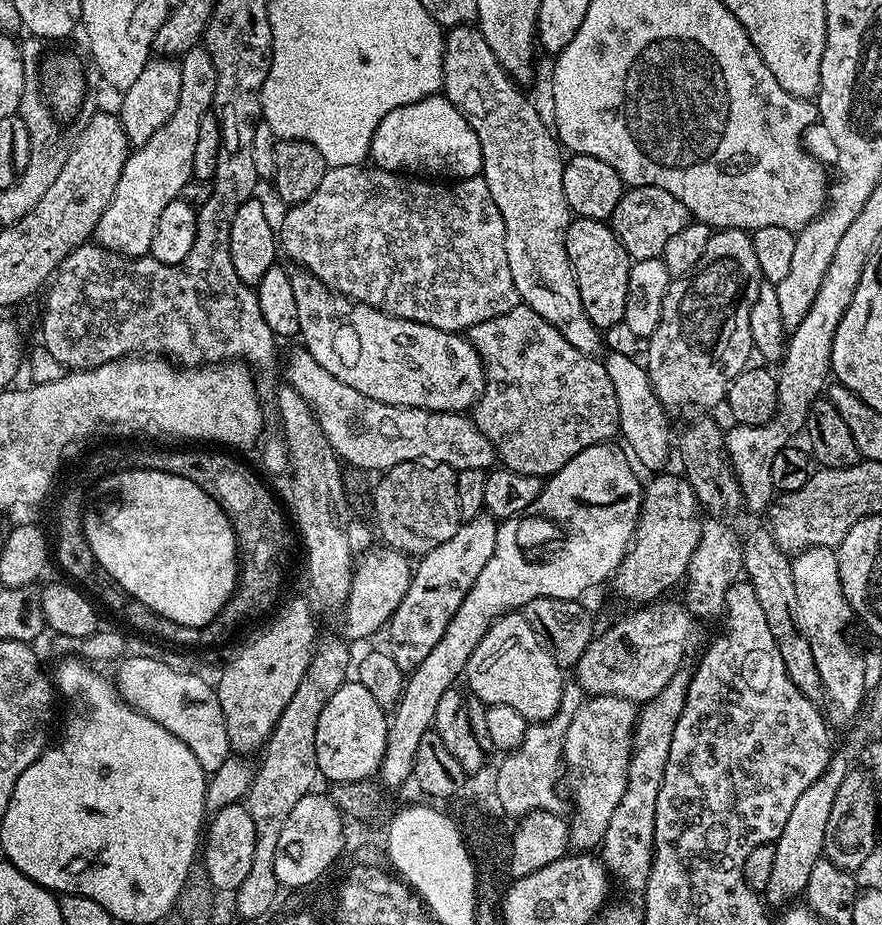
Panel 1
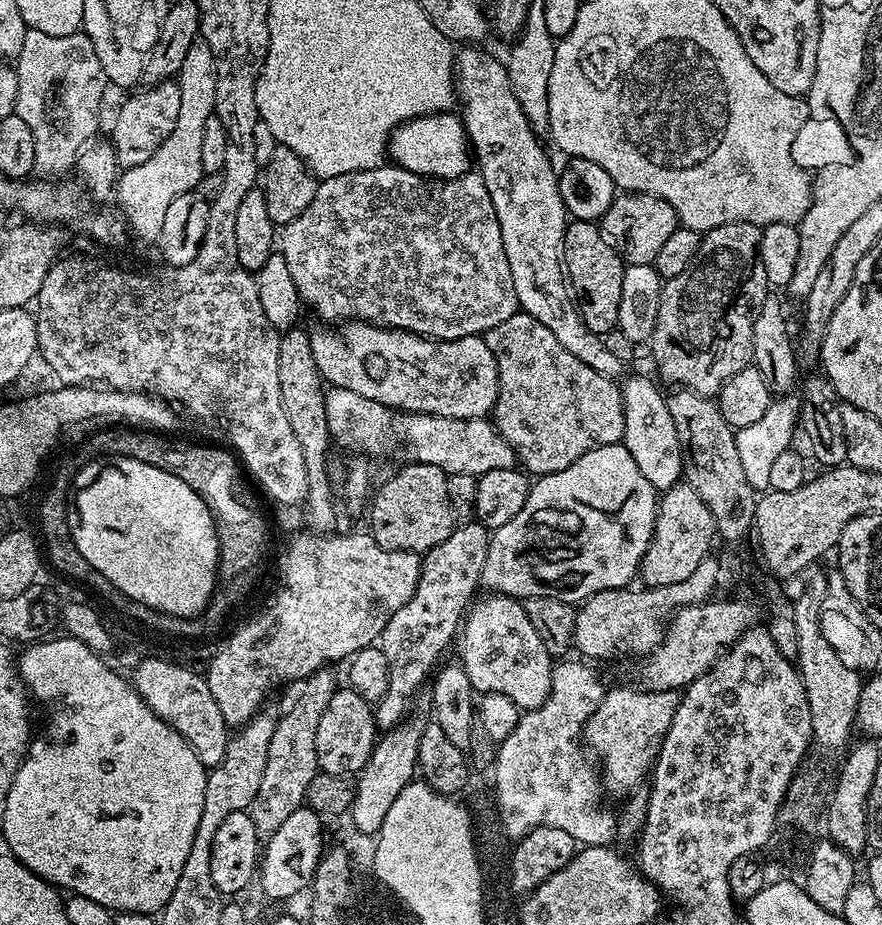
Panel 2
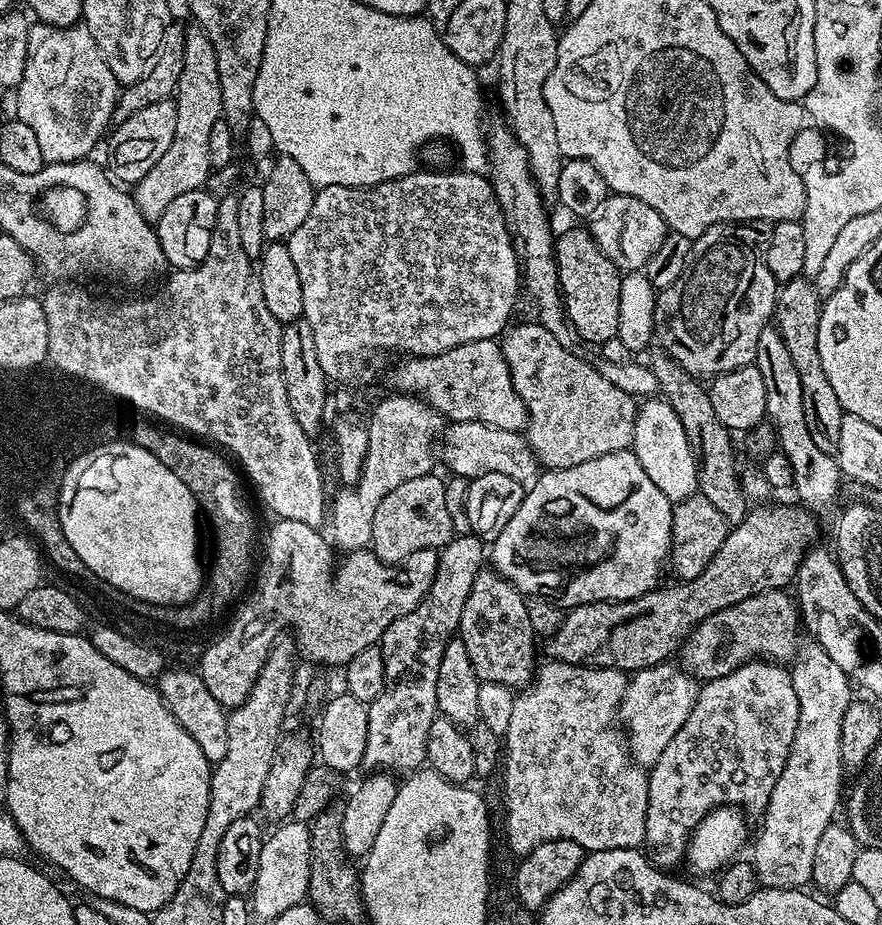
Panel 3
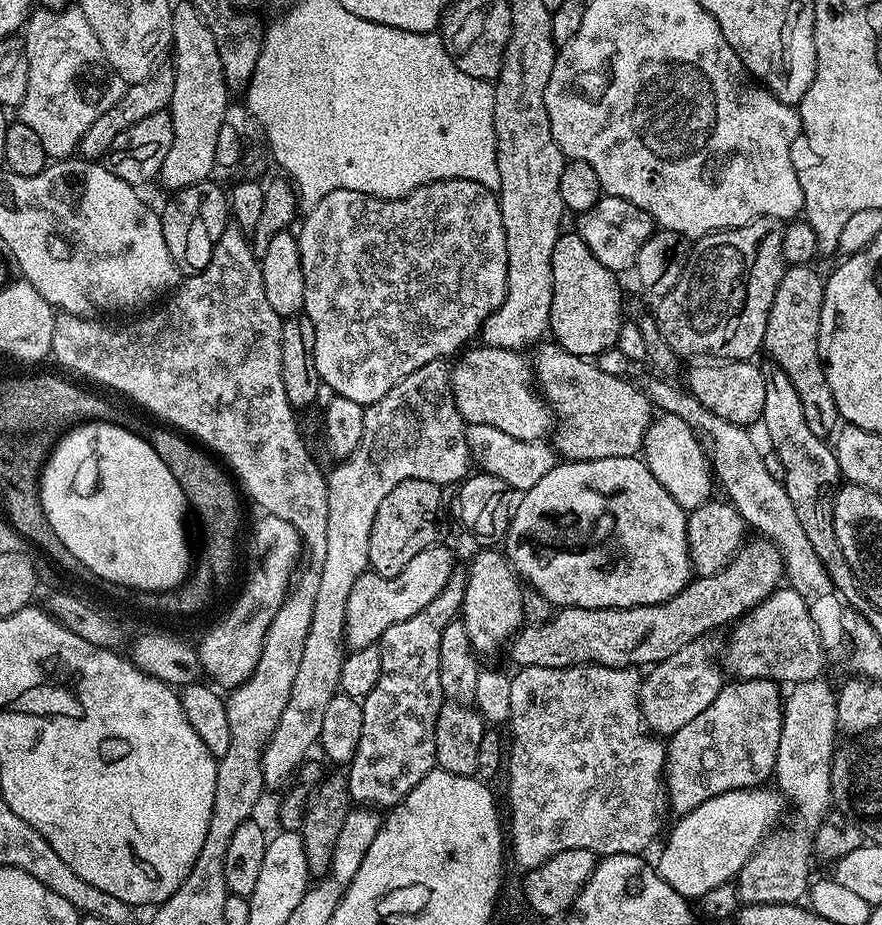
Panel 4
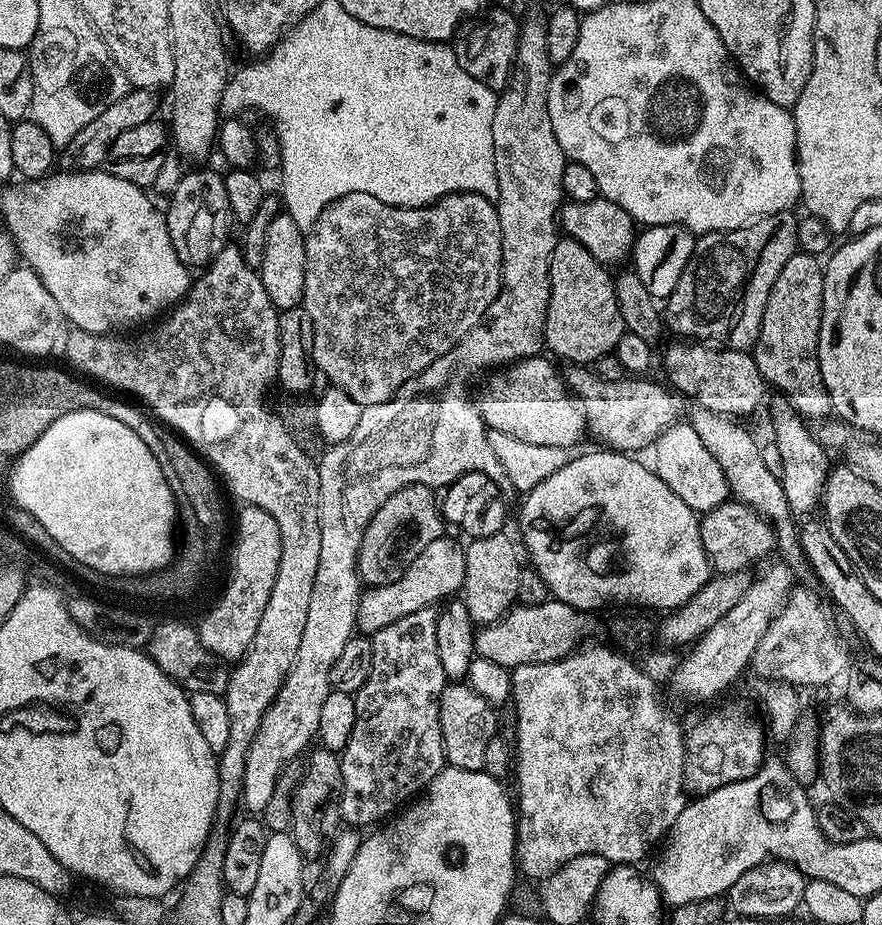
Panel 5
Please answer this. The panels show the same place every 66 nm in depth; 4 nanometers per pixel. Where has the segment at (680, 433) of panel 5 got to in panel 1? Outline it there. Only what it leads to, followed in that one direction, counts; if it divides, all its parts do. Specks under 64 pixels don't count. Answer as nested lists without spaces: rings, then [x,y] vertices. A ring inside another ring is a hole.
[[[608,352],[603,357],[602,363],[606,374],[610,374],[610,382],[614,385],[614,394],[618,398],[620,411],[618,432],[621,437],[624,435],[624,440],[628,443],[627,451],[631,453],[634,460],[636,455],[635,463],[641,469],[649,468],[649,473],[659,473],[667,465],[664,463],[668,460],[668,418],[666,416],[668,414],[652,388],[647,367],[639,359],[617,352]]]

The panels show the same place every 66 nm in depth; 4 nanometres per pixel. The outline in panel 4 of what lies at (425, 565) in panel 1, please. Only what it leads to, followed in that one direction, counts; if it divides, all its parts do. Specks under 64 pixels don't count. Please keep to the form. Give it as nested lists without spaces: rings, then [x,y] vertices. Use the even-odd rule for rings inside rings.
[[[453,571],[442,594],[426,610],[418,610],[414,618],[390,626],[378,641],[382,672],[374,690],[361,703],[362,738],[358,738],[358,750],[346,766],[353,805],[391,810],[437,767],[434,726],[438,710],[446,703],[442,681],[438,679],[438,646],[442,646],[442,630],[460,616],[467,581],[463,571]]]

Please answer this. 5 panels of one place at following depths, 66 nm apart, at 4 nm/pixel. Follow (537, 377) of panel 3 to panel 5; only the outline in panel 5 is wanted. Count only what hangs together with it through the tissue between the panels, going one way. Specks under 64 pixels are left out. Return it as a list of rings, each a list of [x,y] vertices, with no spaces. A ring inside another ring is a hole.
[[[572,366],[567,370],[568,391],[584,401],[588,410],[588,432],[596,435],[604,443],[601,445],[605,449],[629,454],[640,454],[643,448],[651,449],[656,439],[670,425],[677,423],[685,411],[685,401],[663,383],[660,385],[652,380],[644,380],[648,378],[606,382],[584,366]]]

